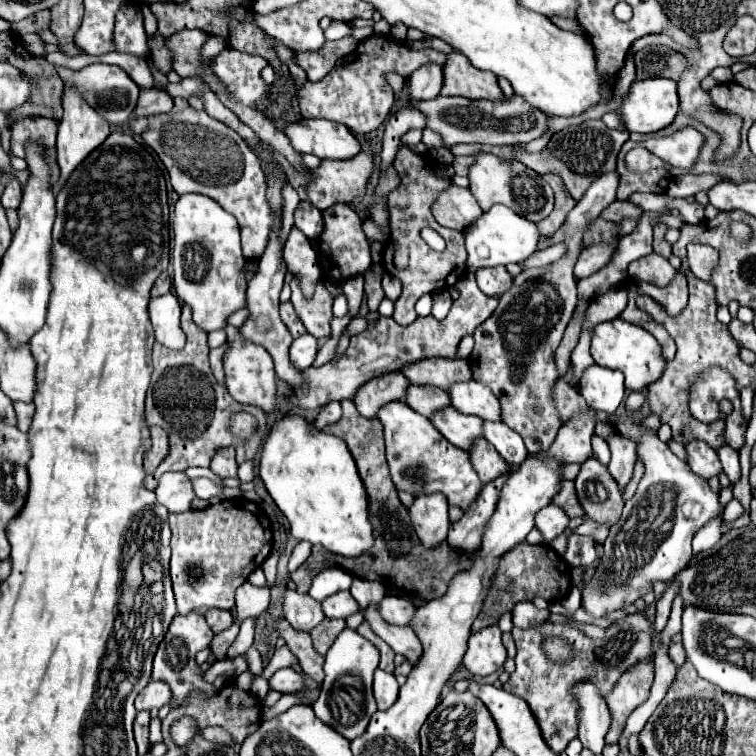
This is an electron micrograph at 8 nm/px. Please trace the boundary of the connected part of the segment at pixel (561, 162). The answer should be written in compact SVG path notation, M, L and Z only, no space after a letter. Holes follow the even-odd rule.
M583 121L581 125L577 127L569 127L569 129L563 129L559 133L555 133L547 145L545 151L541 153L527 153L527 155L521 155L519 161L525 163L529 169L537 171L539 175L545 175L545 173L555 173L563 179L567 191L571 193L571 197L575 201L579 201L583 197L583 193L589 189L589 185L603 173L607 171L613 171L617 167L617 155L623 147L623 144L630 138L630 133L627 130L620 131L615 129L607 129L603 121ZM599 153L609 153L607 157L601 157Z

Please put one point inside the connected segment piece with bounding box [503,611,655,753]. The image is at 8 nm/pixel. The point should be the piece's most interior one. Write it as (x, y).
(548, 688)

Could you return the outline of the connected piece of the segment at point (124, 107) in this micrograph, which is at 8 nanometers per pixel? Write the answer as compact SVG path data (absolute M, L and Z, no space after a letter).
M89 65L89 67L83 67L79 71L59 67L57 73L69 89L75 89L85 99L85 103L89 103L89 107L93 107L111 125L119 127L119 125L129 123L131 113L133 113L135 103L137 103L139 87L131 81L131 77L121 67L115 67L115 65Z

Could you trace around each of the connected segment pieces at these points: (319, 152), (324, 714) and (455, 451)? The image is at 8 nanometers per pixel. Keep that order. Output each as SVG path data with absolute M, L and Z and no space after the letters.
M327 119L287 121L281 131L299 153L311 153L319 159L349 159L361 151L357 137L341 123Z
M353 629L341 631L341 635L337 635L335 643L325 655L325 681L321 687L321 695L313 705L313 711L323 723L327 723L349 741L359 737L367 729L371 715L377 711L371 691L373 671L377 669L377 665L379 651Z
M393 401L381 407L381 411L377 411L377 419L383 425L391 477L399 489L409 491L415 497L421 493L441 491L447 497L449 505L459 505L461 509L467 509L475 501L483 483L479 481L475 469L471 467L469 455L463 449L451 445L431 425L427 417L419 415L417 411L407 407L403 401Z

